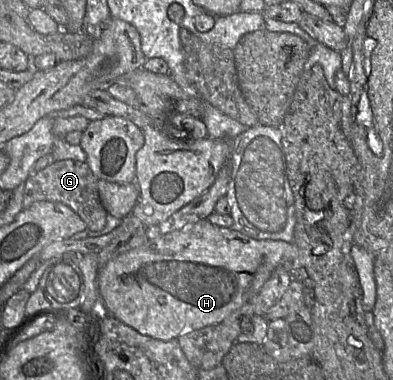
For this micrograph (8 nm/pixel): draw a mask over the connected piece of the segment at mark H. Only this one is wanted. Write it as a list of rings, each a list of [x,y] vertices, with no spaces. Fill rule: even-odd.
[[[201,220],[148,240],[99,270],[99,308],[144,336],[169,341],[217,325],[254,297],[281,265],[298,255],[293,242],[256,240]]]

